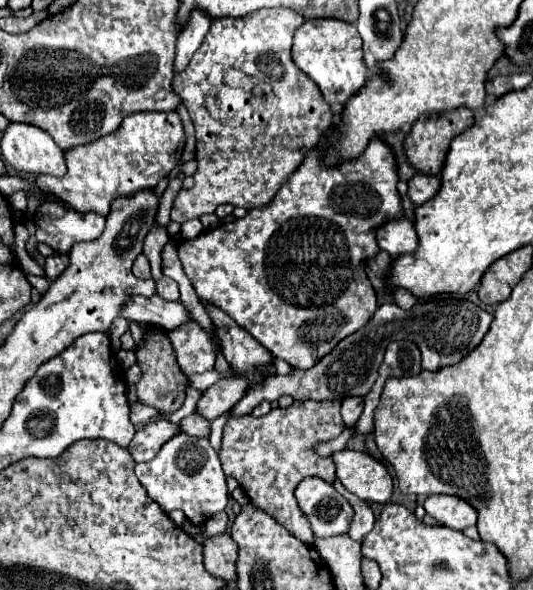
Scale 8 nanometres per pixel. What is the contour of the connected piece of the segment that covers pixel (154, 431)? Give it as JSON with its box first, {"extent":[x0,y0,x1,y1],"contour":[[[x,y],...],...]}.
{"extent":[128,417,182,463],"contour":[[[158,417],[156,421],[150,421],[136,431],[128,451],[136,463],[150,461],[152,457],[156,457],[160,447],[178,433],[182,433],[180,423],[172,423],[168,417]]]}

